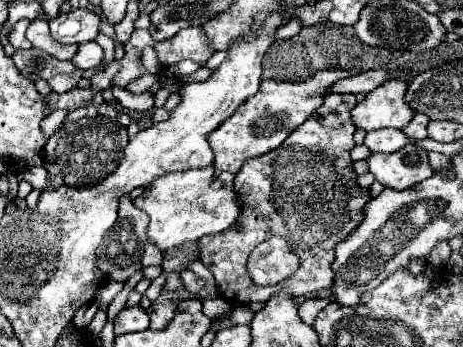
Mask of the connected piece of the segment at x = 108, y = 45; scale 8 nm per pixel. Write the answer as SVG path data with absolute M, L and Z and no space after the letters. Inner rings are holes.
M99 33L95 41L102 46L104 51L104 60L102 61L103 66L98 66L97 73L104 71L104 69L115 59L115 42L107 37L106 35Z

